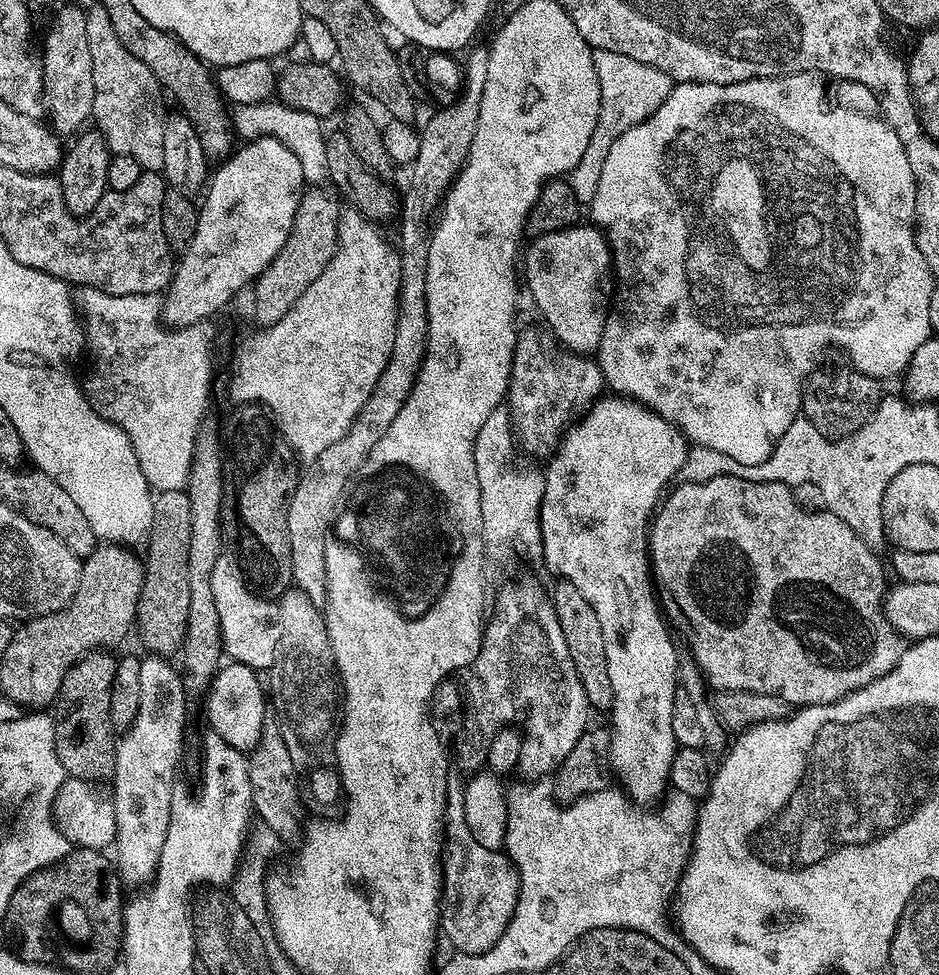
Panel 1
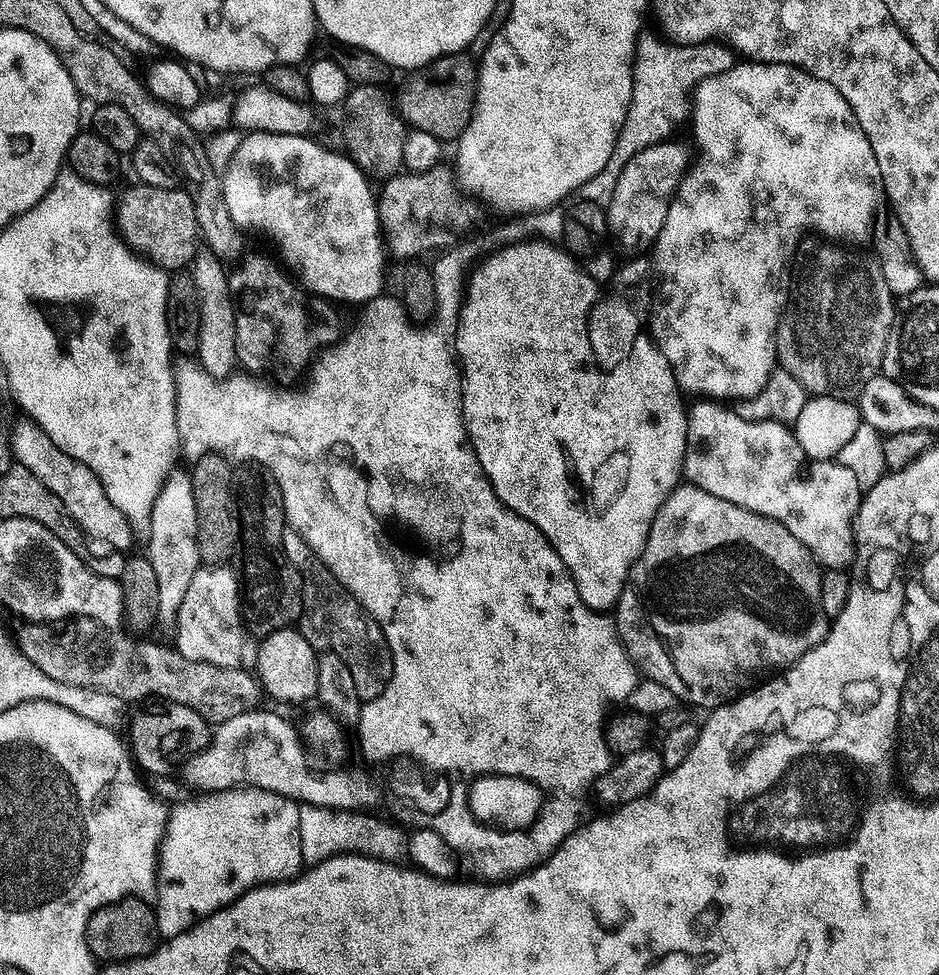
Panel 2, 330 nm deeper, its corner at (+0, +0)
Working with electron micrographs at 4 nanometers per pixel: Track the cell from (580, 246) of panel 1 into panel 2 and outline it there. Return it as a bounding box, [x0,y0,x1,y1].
[606,142,690,254]

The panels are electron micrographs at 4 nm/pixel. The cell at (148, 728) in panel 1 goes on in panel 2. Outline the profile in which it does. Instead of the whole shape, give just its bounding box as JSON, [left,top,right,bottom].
[146,466,201,629]

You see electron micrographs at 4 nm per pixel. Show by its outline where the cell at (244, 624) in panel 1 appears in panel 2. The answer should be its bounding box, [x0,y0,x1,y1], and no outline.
[174,566,257,669]

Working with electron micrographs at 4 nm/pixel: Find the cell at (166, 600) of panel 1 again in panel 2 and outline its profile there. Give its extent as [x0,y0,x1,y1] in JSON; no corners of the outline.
[190,452,242,566]

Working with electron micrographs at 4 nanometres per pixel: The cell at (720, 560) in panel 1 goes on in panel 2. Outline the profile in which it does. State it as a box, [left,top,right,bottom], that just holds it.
[614,482,823,710]

